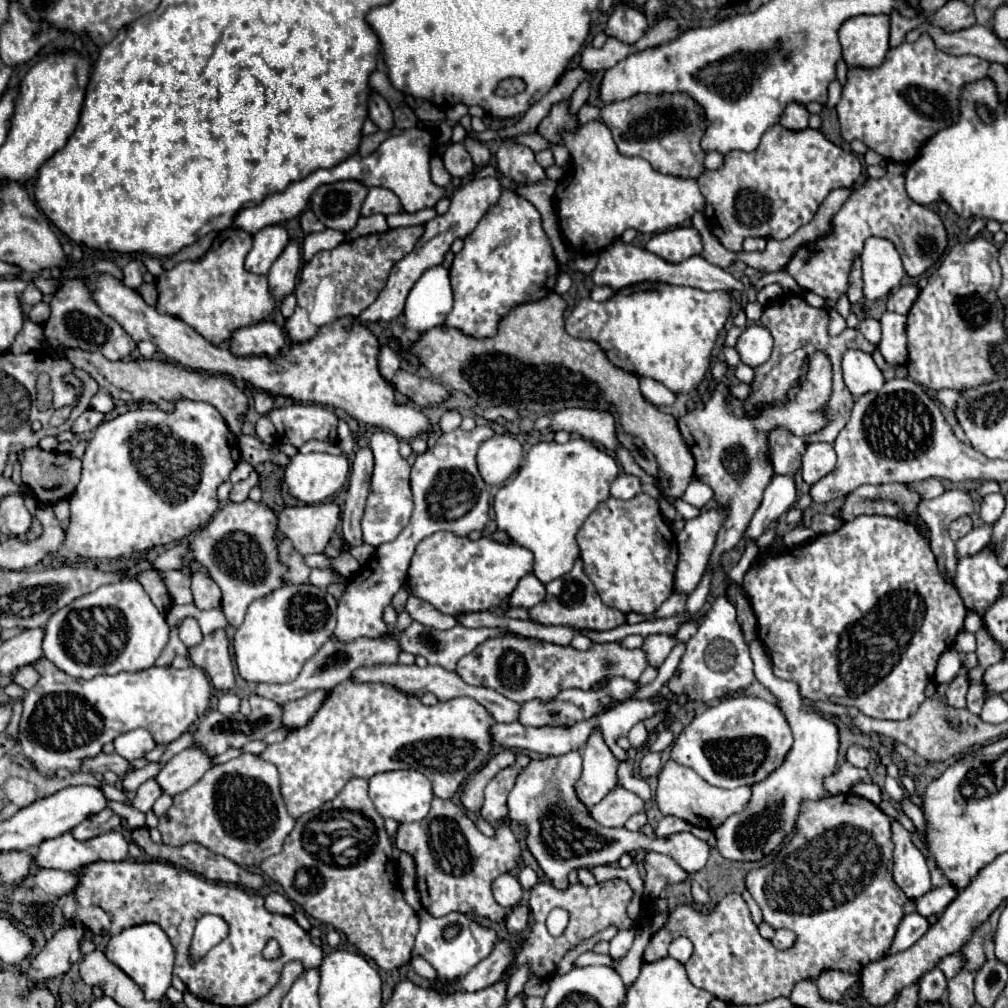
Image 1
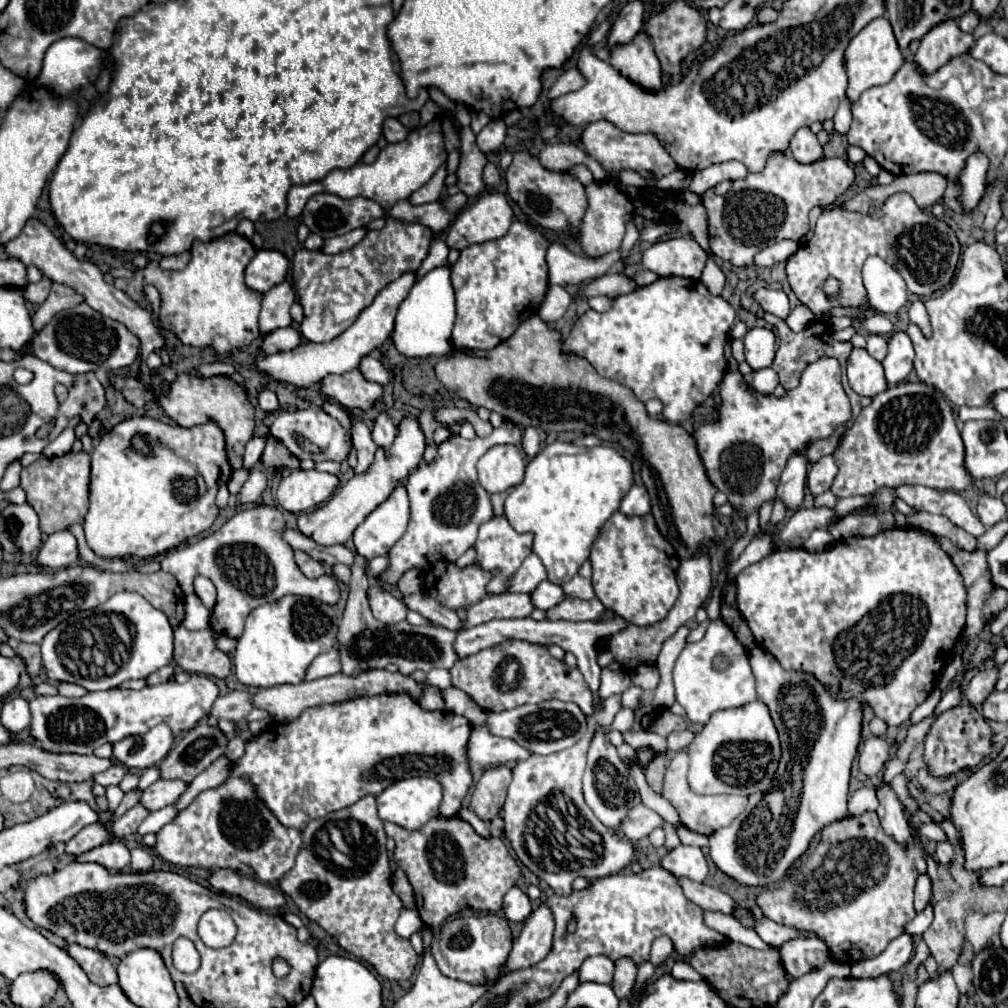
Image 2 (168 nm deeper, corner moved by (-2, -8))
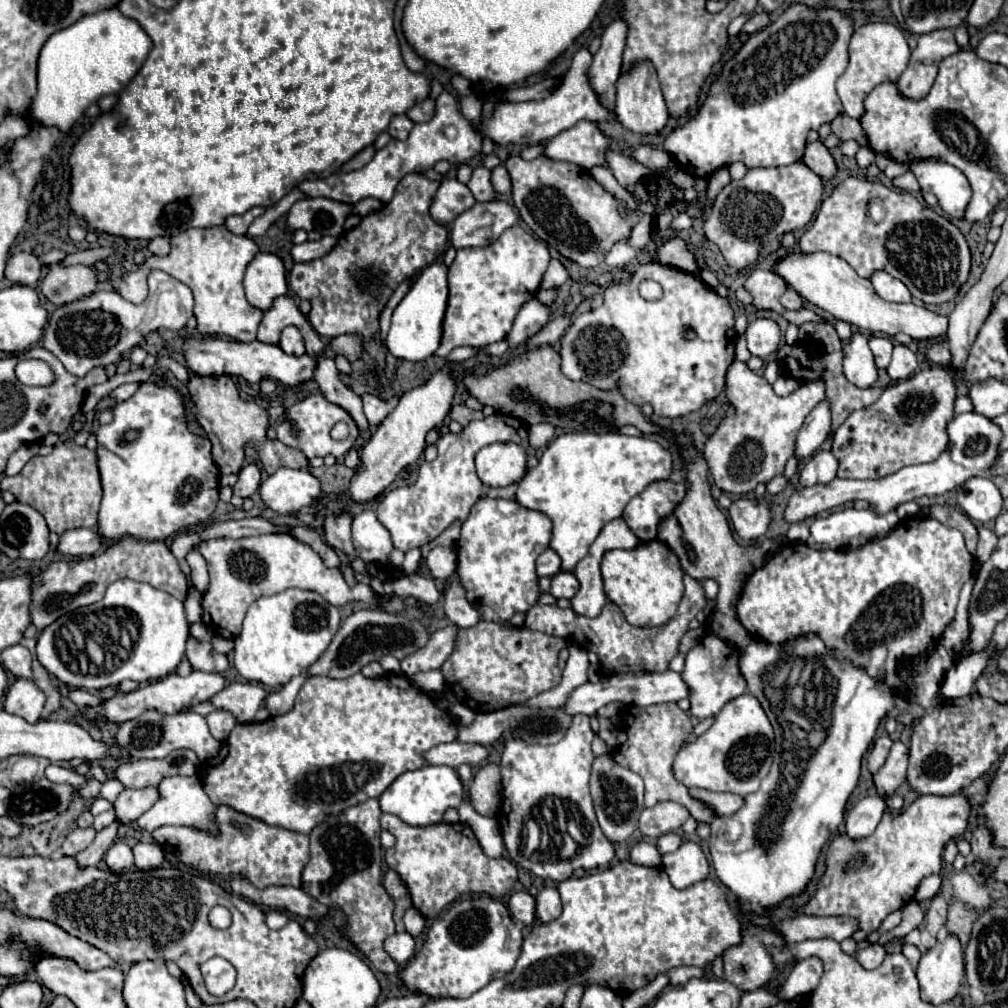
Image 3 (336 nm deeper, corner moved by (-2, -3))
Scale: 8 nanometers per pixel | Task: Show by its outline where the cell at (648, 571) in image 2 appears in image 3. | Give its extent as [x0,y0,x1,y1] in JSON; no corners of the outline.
[600,541,684,627]

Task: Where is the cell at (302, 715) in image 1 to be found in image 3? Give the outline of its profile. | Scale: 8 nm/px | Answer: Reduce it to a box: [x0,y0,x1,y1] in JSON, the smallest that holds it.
[210,683,272,723]

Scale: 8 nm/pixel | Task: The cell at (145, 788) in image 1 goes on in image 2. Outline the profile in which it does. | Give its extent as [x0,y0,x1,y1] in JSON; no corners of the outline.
[110,804,148,838]

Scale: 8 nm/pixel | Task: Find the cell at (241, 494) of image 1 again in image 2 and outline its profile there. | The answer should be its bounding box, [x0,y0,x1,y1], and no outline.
[236,466,266,506]

